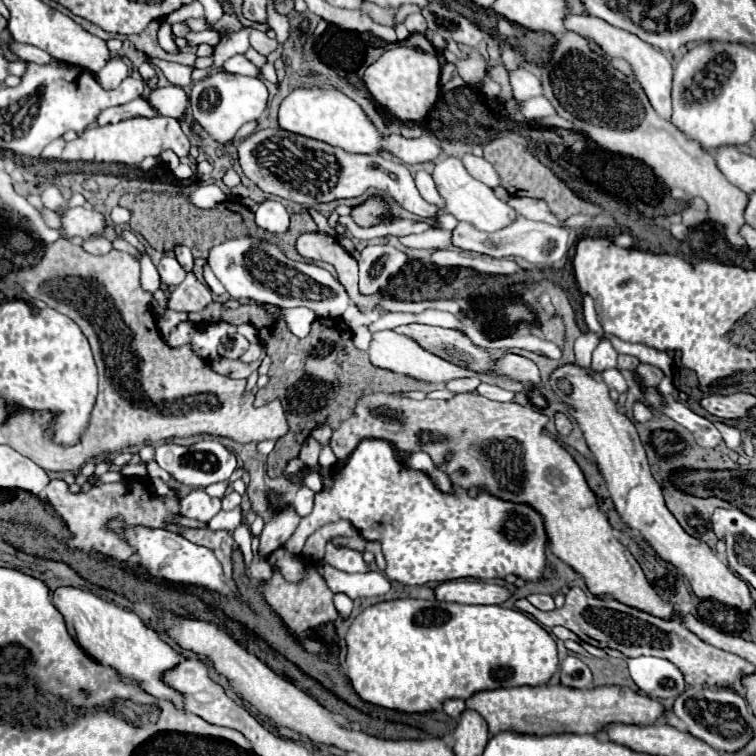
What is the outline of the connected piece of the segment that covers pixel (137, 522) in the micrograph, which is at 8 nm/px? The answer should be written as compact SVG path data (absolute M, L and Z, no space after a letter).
M125 478L123 482L113 482L113 484L103 484L99 488L91 488L87 492L71 494L69 486L65 480L51 480L45 488L47 500L53 504L57 514L65 520L71 538L67 540L75 548L87 552L87 554L103 554L107 558L127 562L135 550L127 544L125 536L121 532L115 532L109 528L109 522L121 516L125 526L145 526L145 528L167 528L167 524L179 524L179 500L175 498L161 498L149 492L147 480L145 478Z

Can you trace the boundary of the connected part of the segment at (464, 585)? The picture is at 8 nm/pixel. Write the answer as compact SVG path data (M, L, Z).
M449 580L441 582L433 592L437 600L461 604L503 604L511 596L505 586L481 580Z

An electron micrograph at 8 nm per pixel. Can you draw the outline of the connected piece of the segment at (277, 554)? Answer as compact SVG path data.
M279 548L275 550L271 556L269 556L269 562L271 562L271 568L279 568L283 572L283 576L291 582L297 582L303 578L305 574L305 566L303 566L303 560L301 556L295 556L291 554L289 550L285 548Z

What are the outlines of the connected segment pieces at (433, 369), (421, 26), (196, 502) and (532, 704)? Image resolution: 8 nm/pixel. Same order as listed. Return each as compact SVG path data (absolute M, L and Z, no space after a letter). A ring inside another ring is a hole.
M383 330L383 332L373 334L371 346L369 346L369 358L371 358L371 364L377 366L377 368L385 368L385 370L391 370L391 372L397 372L397 374L405 374L405 376L411 376L411 378L423 380L423 382L449 382L449 380L455 380L455 378L481 376L481 374L475 374L467 368L459 368L459 366L423 350L413 338L397 334L395 330Z
M417 12L417 14L411 14L411 16L405 20L405 26L407 26L409 32L421 32L421 34L427 32L427 22L425 22L425 18L423 18L419 12Z
M193 490L181 498L181 514L209 522L221 510L221 500L211 498L205 490Z
M519 686L519 688L497 688L497 690L481 690L465 700L469 710L479 712L487 726L489 734L499 734L505 730L521 732L521 734L597 734L609 722L623 724L655 724L663 714L663 706L649 696L637 694L629 688L619 686L603 686L593 690L577 690L567 686Z

